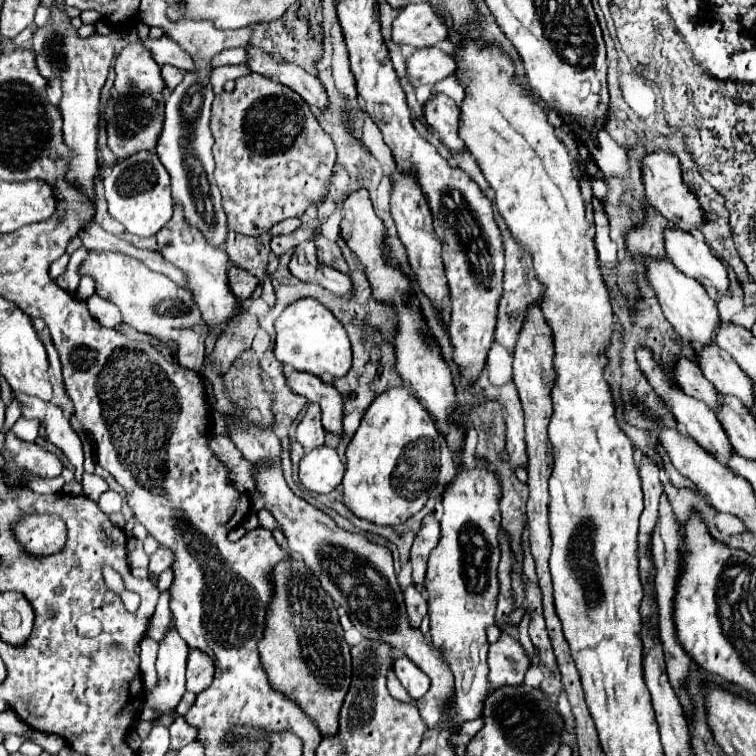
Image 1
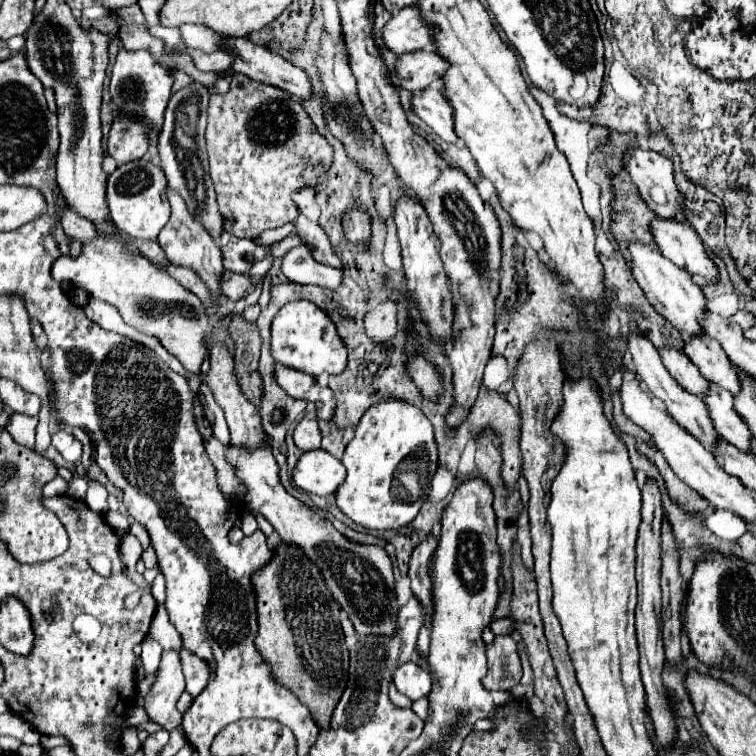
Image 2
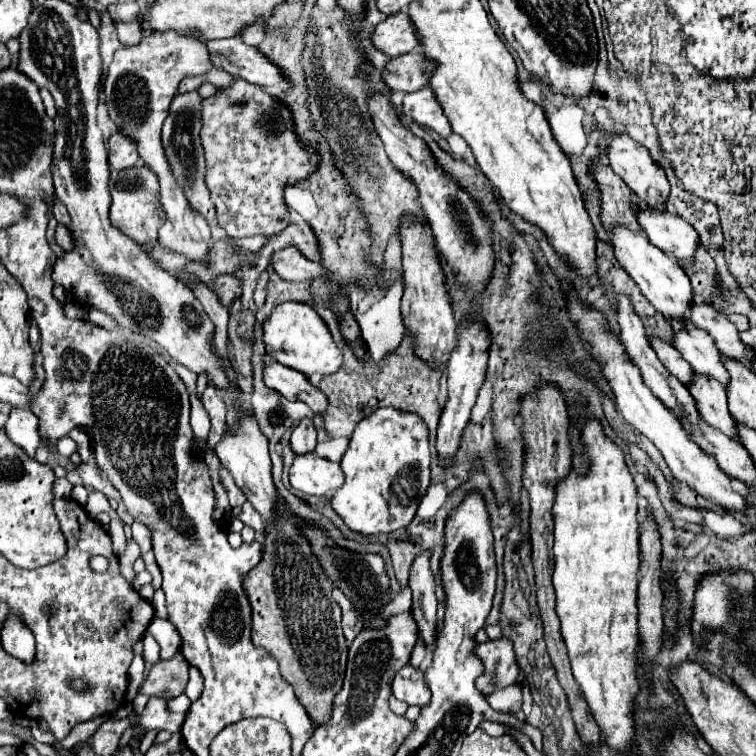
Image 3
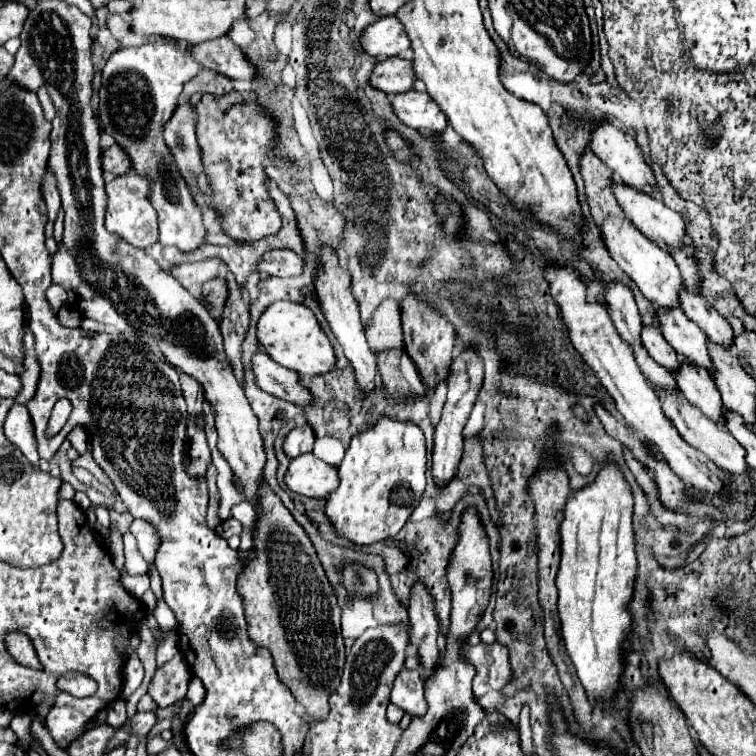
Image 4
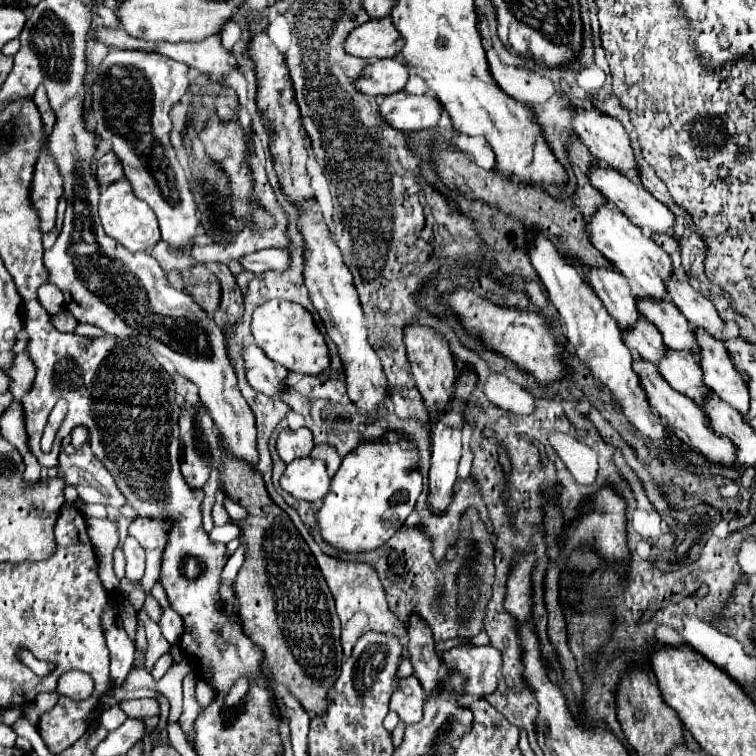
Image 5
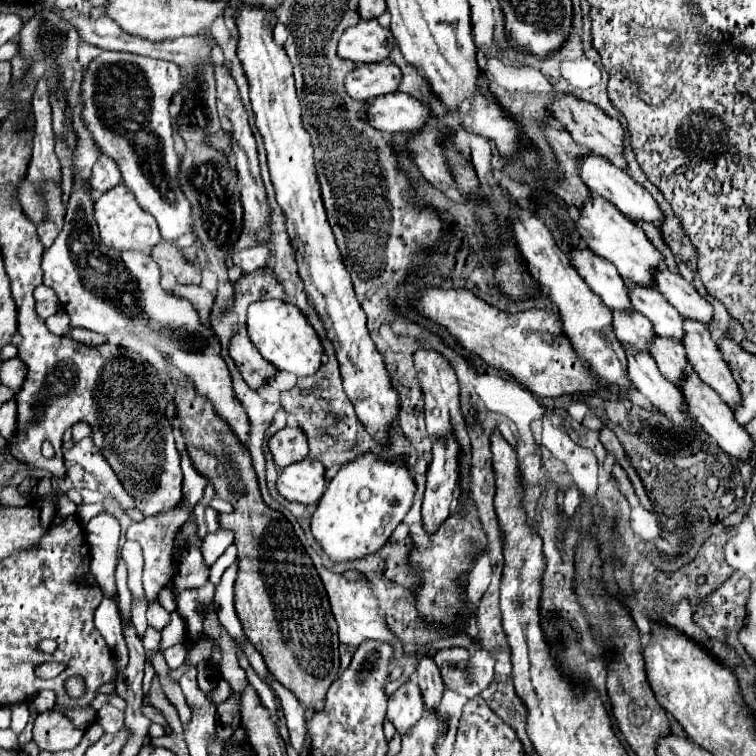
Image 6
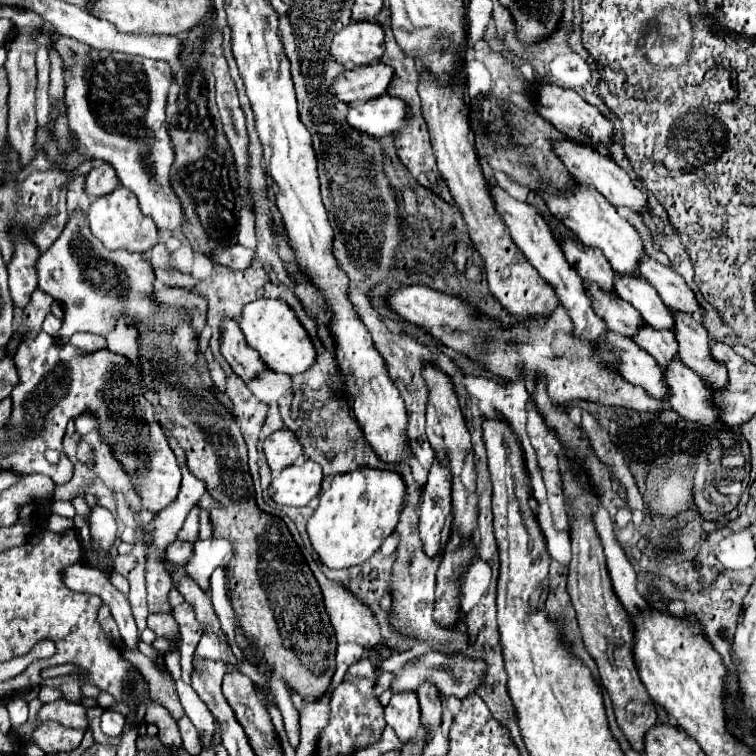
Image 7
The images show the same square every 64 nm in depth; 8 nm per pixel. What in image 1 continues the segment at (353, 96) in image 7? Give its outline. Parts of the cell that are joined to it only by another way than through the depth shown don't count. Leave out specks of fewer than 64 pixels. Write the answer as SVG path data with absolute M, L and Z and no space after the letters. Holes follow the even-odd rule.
M420 48L406 58L406 68L412 86L436 84L456 72L456 60L440 48Z

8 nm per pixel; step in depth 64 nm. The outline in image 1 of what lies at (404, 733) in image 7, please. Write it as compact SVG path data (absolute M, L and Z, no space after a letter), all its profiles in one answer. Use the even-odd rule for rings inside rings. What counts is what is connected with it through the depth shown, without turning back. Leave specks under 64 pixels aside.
M406 656L398 658L396 664L394 664L394 672L398 676L398 680L402 682L402 686L408 690L408 694L418 700L422 698L428 688L430 688L430 678L416 666L412 664L412 660L408 660Z

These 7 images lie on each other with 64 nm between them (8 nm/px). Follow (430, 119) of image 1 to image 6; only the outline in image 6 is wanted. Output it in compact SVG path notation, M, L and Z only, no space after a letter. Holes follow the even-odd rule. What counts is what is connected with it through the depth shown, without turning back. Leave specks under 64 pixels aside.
M392 92L370 102L368 110L362 116L374 124L374 128L380 128L386 134L394 134L404 130L420 130L430 120L432 110L426 102L406 92Z

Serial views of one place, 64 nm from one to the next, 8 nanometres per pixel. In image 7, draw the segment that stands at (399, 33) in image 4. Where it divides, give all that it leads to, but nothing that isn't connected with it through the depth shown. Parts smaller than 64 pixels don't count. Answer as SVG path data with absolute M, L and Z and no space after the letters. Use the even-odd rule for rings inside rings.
M354 22L332 40L332 56L340 64L372 64L384 54L384 30L378 22Z

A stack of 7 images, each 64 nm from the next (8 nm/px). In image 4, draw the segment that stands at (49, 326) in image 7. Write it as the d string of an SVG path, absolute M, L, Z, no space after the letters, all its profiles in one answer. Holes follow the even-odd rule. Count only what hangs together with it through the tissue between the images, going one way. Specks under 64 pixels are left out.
M62 306L58 310L58 316L60 316L60 322L66 326L80 326L80 322L82 322L82 314L74 312L72 308L66 308L66 306Z

